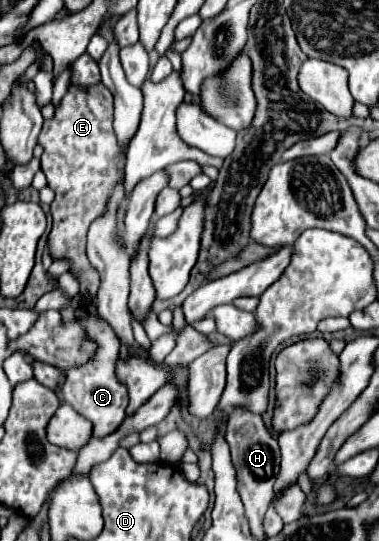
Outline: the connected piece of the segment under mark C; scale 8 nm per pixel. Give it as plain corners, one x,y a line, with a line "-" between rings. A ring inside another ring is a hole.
88,315
82,321
82,327
90,339
98,341
98,351
94,353
94,359
88,361
86,365
66,371
62,395
78,413
82,413
88,421
92,421
92,437
102,439
102,437
114,433
126,417
128,393
126,393
126,387
114,375
114,365
116,365
116,359
120,353
120,341
118,341
114,329
110,329
110,325
102,317

